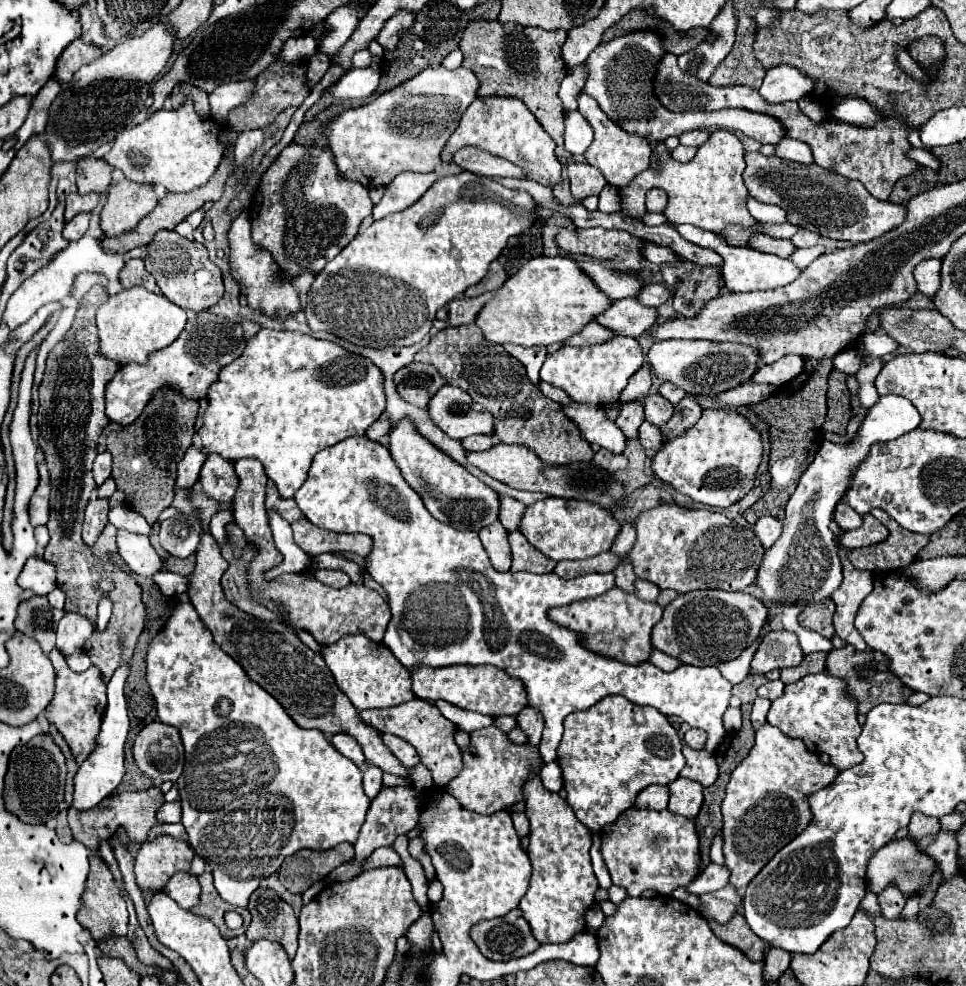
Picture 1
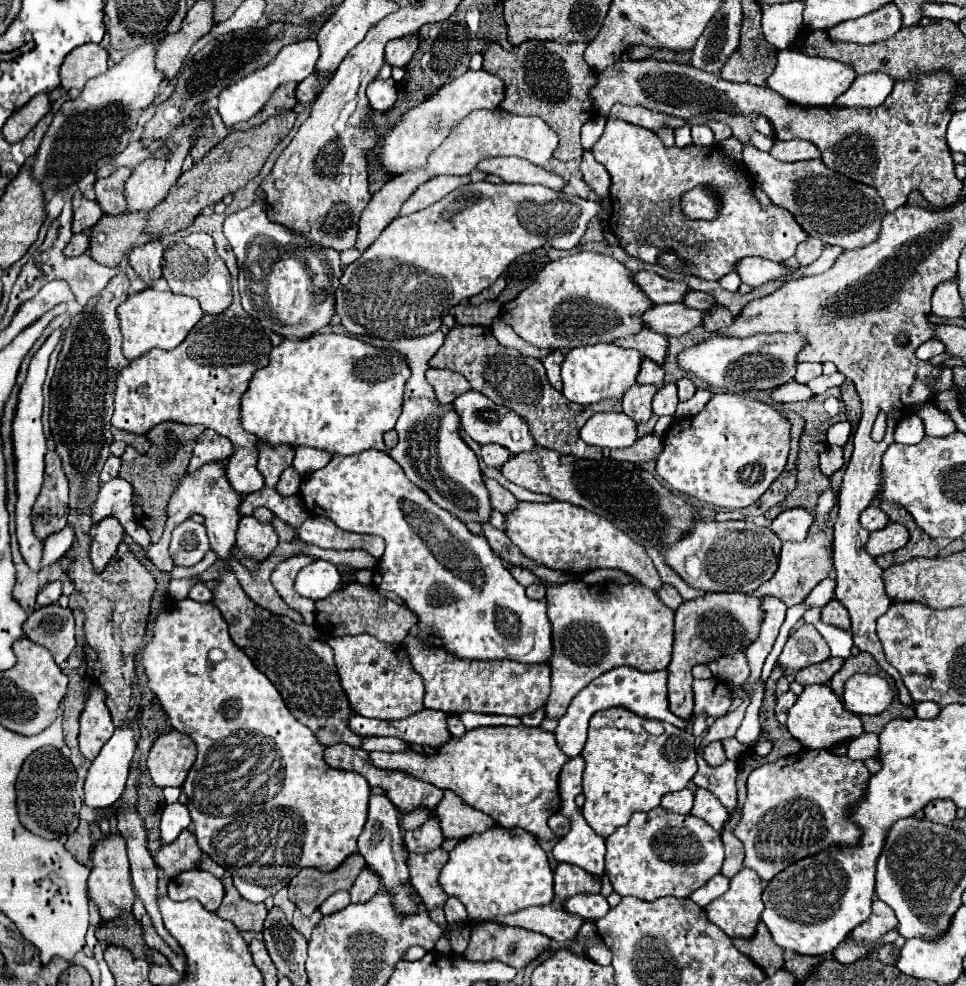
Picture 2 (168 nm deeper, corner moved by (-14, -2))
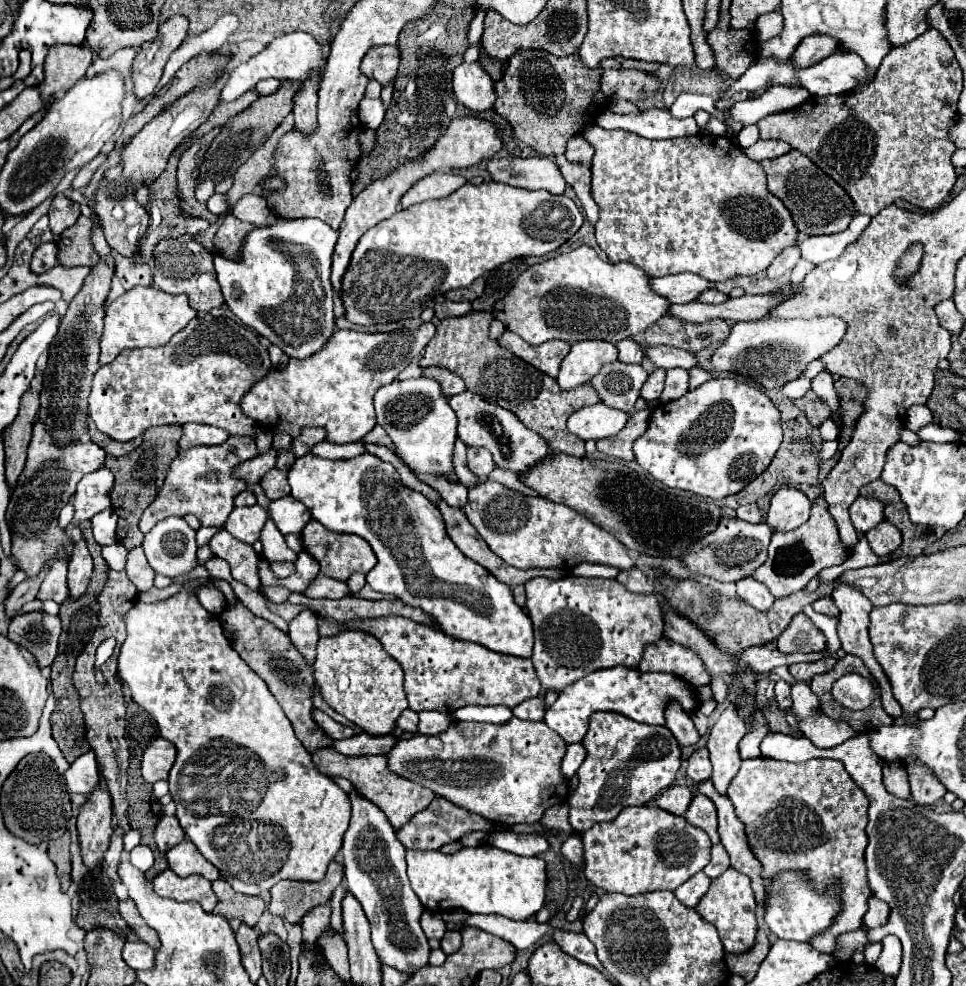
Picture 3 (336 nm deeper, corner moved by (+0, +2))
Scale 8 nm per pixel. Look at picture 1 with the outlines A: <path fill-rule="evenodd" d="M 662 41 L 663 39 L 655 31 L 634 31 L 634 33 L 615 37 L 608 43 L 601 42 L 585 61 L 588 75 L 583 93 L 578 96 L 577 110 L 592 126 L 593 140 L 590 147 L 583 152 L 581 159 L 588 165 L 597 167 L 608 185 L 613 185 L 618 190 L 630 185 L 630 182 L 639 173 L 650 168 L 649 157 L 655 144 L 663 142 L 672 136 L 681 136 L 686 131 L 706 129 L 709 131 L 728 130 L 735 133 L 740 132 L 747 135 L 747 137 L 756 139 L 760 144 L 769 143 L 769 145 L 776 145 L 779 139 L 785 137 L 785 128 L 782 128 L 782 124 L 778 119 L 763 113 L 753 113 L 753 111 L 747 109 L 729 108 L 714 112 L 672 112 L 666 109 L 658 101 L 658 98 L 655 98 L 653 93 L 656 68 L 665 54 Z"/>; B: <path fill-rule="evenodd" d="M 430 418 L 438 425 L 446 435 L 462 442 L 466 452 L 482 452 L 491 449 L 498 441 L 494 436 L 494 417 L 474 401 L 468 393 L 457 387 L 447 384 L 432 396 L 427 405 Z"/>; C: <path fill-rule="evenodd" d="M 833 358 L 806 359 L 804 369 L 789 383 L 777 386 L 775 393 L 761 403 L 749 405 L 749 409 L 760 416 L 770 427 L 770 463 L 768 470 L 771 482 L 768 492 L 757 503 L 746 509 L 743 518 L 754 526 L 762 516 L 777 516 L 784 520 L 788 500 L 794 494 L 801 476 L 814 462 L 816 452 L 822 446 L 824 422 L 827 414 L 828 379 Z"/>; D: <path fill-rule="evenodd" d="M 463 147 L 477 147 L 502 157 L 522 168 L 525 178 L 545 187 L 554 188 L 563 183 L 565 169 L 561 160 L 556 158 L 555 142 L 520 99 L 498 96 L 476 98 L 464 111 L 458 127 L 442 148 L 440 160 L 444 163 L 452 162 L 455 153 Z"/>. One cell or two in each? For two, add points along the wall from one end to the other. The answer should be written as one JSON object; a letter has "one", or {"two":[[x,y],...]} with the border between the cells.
{"A":{"two":[[583,93],[588,94],[597,103],[599,108],[623,130],[639,134],[653,145]]},"B":{"two":[[493,436],[478,433],[466,436],[460,441]]},"C":"one","D":"one"}

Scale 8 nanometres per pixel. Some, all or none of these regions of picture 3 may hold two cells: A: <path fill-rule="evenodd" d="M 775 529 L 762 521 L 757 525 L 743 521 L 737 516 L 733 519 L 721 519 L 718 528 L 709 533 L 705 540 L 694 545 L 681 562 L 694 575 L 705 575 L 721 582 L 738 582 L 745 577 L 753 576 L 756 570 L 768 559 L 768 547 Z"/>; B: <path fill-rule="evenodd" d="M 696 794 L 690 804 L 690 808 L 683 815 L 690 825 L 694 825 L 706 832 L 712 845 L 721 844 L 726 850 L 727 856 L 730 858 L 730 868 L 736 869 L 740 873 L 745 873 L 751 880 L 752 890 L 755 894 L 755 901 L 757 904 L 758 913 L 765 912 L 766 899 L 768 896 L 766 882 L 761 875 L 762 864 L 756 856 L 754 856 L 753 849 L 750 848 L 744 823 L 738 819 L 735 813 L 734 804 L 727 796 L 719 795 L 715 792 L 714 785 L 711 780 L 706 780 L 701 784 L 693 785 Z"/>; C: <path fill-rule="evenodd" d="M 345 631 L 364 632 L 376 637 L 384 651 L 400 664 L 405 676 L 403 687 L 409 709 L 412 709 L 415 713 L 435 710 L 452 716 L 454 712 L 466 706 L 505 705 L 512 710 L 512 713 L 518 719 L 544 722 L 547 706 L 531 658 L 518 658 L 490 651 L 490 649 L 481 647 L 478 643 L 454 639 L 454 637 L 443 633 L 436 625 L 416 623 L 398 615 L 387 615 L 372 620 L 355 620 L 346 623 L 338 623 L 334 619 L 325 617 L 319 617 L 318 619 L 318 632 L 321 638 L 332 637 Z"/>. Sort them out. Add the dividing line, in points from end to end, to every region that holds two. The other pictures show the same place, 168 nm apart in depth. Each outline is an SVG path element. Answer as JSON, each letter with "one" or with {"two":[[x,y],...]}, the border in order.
{"A":"one","B":{"two":[[696,793],[703,793],[714,805],[717,817],[717,832],[721,843]]},"C":{"two":[[541,695],[526,698],[512,709]]}}

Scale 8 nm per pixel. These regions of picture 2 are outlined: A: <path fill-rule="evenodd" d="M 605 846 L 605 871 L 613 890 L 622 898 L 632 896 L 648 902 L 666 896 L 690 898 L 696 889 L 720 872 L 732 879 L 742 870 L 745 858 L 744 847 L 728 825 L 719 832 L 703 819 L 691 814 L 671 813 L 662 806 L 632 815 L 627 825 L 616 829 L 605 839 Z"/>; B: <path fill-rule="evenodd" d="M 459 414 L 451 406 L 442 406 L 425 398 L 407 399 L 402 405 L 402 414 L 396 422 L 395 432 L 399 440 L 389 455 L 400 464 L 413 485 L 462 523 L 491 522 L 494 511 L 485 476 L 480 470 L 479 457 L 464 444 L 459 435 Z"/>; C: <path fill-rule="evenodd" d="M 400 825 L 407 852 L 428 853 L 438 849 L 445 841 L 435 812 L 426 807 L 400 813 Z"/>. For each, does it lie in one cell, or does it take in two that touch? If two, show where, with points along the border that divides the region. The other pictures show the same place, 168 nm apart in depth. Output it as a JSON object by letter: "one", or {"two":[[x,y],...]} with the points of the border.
{"A":{"two":[[721,832],[720,840],[724,849],[721,871]]},"B":"one","C":{"two":[[434,816],[428,818],[417,828],[403,832]]}}

